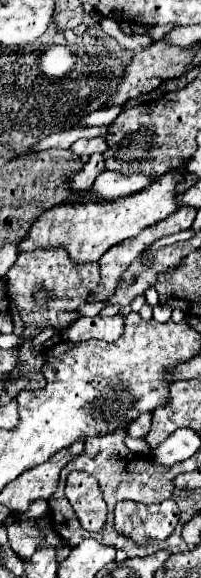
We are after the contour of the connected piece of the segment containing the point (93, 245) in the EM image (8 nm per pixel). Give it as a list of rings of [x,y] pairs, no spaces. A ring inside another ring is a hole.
[[[183,168],[169,170],[159,180],[149,184],[145,190],[111,202],[77,202],[55,206],[37,218],[29,232],[29,238],[21,242],[19,252],[47,246],[65,246],[73,262],[95,262],[117,242],[133,238],[143,228],[173,214],[179,208],[177,184],[181,182],[183,174],[185,174]]]

